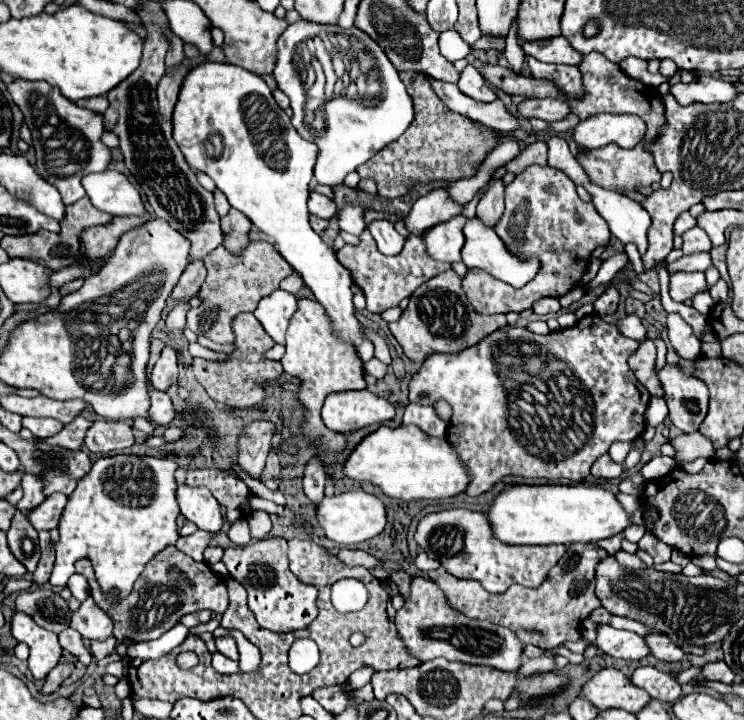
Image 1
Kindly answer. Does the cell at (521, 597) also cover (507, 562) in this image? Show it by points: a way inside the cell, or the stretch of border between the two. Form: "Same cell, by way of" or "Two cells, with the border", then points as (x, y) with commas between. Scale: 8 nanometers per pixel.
Two cells, with the border (472, 580), (480, 582), (487, 592), (505, 593), (513, 584), (537, 588), (537, 586), (545, 583), (552, 568)

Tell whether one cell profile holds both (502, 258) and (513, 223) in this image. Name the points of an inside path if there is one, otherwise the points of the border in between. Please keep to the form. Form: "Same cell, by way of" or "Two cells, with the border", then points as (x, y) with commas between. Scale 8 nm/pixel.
Two cells, with the border (532, 257), (521, 258), (513, 254), (505, 242), (499, 238), (494, 228)

